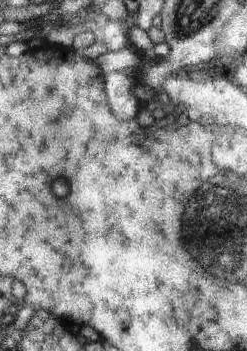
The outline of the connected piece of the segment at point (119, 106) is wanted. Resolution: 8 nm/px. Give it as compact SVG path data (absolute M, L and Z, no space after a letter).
M116 71L106 75L106 92L114 115L121 117L122 120L139 117L140 100L137 99L136 85L128 72Z

